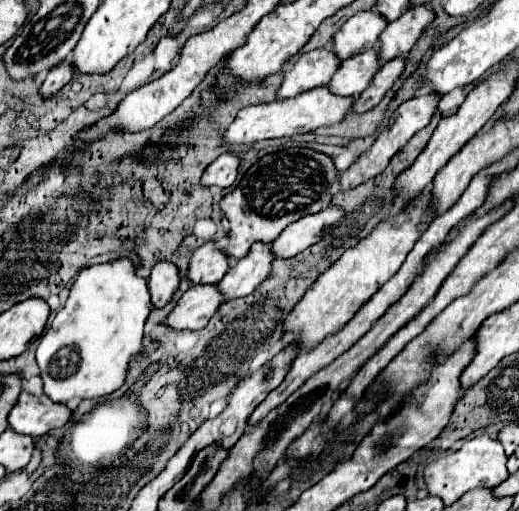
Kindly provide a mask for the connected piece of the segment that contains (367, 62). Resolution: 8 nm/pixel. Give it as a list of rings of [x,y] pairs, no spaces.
[[[367,50],[363,54],[357,54],[349,60],[343,60],[333,78],[327,82],[327,88],[333,90],[337,96],[359,96],[379,70],[377,52]]]

